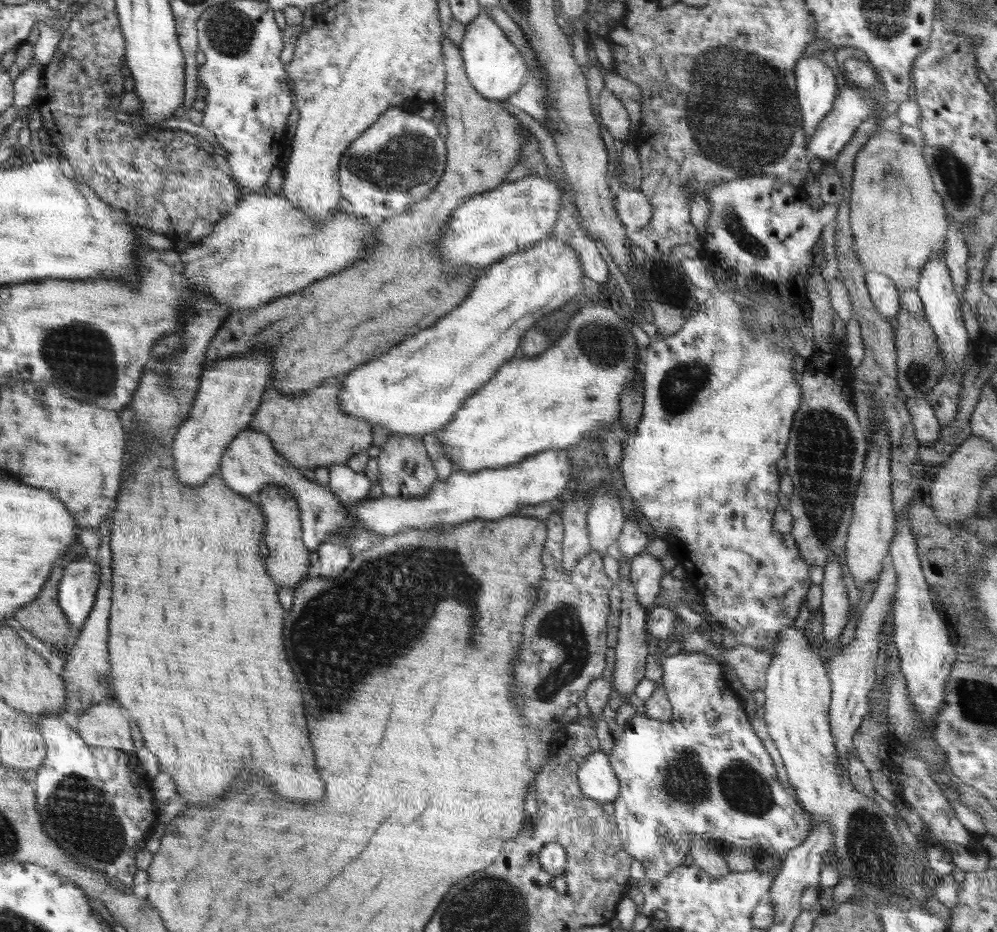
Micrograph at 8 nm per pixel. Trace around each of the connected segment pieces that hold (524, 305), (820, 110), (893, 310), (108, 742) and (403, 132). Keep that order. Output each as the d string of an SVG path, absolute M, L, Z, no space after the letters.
M550 237L487 267L477 277L469 298L450 312L446 320L438 320L432 328L417 332L384 355L348 372L342 379L341 409L351 417L369 422L374 428L387 428L390 434L423 436L440 430L461 410L467 398L484 387L505 363L514 358L514 351L525 332L538 322L540 316L558 310L576 294L584 292L582 277L585 274L573 250L570 243Z
M817 52L815 55L802 57L795 67L795 86L797 88L797 100L803 116L802 130L804 130L804 140L806 144L810 138L816 134L821 120L832 111L834 100L837 98L837 79L828 64L824 63L822 57Z
M866 270L865 283L875 309L882 315L882 318L886 320L895 318L902 303L898 297L900 290L894 281L882 272Z
M97 704L79 717L77 732L94 747L134 752L129 717L116 704Z
M392 107L380 116L377 123L354 141L341 158L341 194L352 211L378 220L389 219L408 211L416 203L428 199L445 174L447 148L440 138L435 119L424 119L403 108Z

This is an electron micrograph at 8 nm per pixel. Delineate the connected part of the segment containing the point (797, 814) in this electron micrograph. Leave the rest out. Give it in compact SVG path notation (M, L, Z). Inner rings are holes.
M680 652L677 655L665 658L661 663L664 673L662 674L661 681L667 685L668 697L673 710L670 722L652 720L645 714L634 714L623 727L617 728L615 711L611 712L607 710L605 714L606 721L616 733L614 735L612 753L608 755L610 766L619 782L619 795L613 801L615 811L612 818L618 826L624 850L636 860L640 860L644 865L645 884L647 886L657 886L658 882L668 875L673 868L689 862L686 860L686 856L689 854L692 835L701 836L705 841L713 838L728 841L734 847L744 848L748 851L750 848L762 848L770 853L775 852L778 856L786 856L791 848L799 847L809 835L814 822L810 820L810 815L807 814L804 807L796 800L794 792L785 791L784 785L777 779L773 760L764 744L762 744L761 738L751 727L749 716L746 714L739 696L732 689L728 688L722 664L707 654L699 652Z

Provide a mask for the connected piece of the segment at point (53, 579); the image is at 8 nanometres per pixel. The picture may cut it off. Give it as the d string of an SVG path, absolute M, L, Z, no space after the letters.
M62 566L54 567L53 574L44 584L40 596L33 603L21 608L12 618L18 620L22 624L22 628L28 630L32 636L39 638L44 644L48 645L54 655L66 660L67 656L70 655L69 652L72 646L74 646L76 632L72 629L72 623L70 623L68 617L65 616L65 610L61 608L59 588L62 579Z

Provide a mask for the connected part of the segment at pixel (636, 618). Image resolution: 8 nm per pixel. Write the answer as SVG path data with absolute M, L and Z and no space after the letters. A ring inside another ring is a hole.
M620 558L618 585L622 593L622 609L620 610L620 626L618 641L615 647L615 667L611 679L611 687L618 692L621 698L629 698L634 689L645 678L646 656L648 656L647 610L638 604L637 594L630 582L631 563Z

